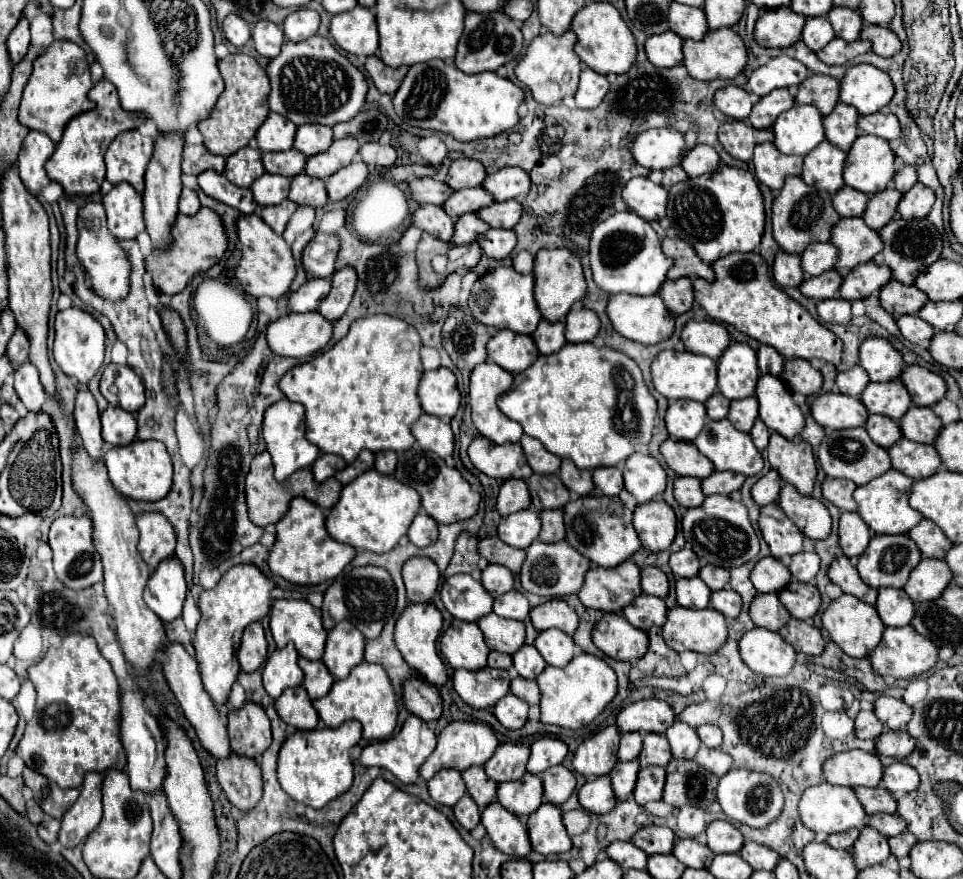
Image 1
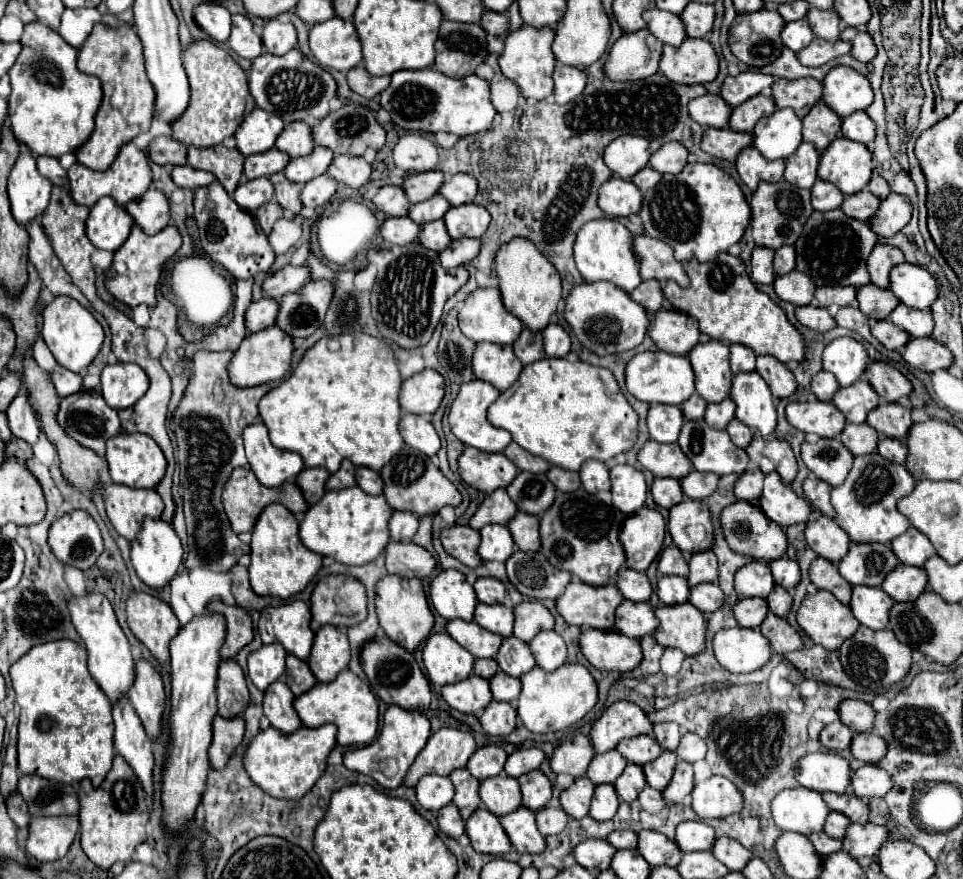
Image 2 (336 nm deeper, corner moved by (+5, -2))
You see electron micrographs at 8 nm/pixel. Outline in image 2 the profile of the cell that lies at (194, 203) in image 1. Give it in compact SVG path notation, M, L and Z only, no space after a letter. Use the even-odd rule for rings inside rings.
M150 187L142 197L130 201L126 205L128 215L132 215L134 223L146 233L156 235L170 221L170 205L168 199L154 187Z

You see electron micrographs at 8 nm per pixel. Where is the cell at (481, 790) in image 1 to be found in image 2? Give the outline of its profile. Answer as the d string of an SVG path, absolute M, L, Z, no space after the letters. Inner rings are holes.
M456 769L450 773L450 781L454 785L454 805L458 807L462 819L466 821L478 807L480 807L480 797L478 797L478 785L480 781L470 775L468 769Z

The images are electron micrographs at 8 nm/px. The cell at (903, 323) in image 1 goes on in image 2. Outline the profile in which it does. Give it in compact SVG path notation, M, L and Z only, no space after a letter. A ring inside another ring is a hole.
M884 319L884 321L874 321L872 323L872 335L890 351L896 351L900 347L904 347L906 341L910 341L910 337L906 335L906 331L898 329L892 321Z

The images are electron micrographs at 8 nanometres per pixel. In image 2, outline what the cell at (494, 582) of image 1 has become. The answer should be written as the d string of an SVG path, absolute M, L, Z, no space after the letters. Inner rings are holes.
M480 577L476 583L474 583L474 591L476 591L476 597L480 603L488 603L488 605L494 605L494 603L502 603L504 597L506 597L506 587L502 581L494 579L494 577Z

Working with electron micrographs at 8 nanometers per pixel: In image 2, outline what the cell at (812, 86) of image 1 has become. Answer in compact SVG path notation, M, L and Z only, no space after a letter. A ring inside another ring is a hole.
M776 79L772 83L772 99L778 109L792 107L798 117L804 117L806 111L820 99L822 83L816 79Z

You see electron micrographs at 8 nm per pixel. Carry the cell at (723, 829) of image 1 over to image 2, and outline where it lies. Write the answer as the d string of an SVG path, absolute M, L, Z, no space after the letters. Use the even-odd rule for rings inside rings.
M682 821L676 827L676 845L682 853L708 851L714 845L714 839L714 829L702 821Z

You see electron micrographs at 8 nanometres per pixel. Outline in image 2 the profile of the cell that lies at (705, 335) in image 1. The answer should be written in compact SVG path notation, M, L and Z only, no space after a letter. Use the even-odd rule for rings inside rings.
M660 309L654 313L648 325L648 335L660 351L674 355L688 355L688 351L698 343L700 329L686 313Z

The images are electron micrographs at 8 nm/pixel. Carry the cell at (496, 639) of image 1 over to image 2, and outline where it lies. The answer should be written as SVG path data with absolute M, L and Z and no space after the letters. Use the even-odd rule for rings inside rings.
M452 619L446 623L446 633L456 639L464 649L468 649L474 657L496 657L502 637L496 633L490 633L482 629L474 621L462 621L462 619Z

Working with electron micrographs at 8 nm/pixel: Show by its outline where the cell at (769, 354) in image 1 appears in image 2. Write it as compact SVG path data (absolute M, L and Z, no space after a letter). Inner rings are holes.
M730 345L730 367L732 373L742 373L742 371L754 371L756 367L756 355L750 347L746 345Z

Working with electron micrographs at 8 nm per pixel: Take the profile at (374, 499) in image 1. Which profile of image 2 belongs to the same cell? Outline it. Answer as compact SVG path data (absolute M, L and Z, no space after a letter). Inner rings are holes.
M360 487L342 491L328 491L314 507L306 511L300 523L302 543L324 557L332 557L342 565L366 565L374 561L390 541L388 519L394 509L386 503L384 495L366 495Z

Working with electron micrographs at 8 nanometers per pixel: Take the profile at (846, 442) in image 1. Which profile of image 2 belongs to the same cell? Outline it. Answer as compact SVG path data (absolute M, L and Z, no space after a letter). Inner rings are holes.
M840 437L818 439L814 445L810 443L802 445L802 461L806 463L806 467L818 479L830 483L832 487L840 485L846 479L852 459L854 455L846 451Z

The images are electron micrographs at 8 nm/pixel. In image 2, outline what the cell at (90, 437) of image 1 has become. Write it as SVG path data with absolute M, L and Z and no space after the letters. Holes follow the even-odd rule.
M56 365L50 375L52 375L52 385L60 397L82 391L82 377L78 373L74 373L62 365Z

